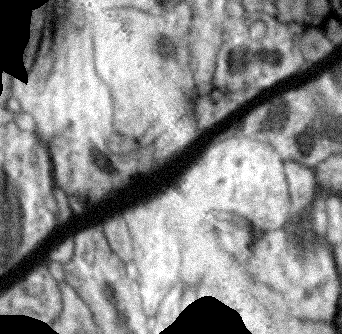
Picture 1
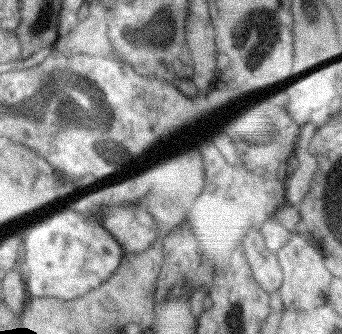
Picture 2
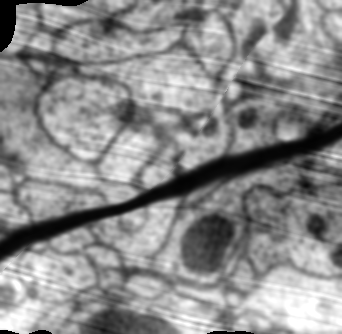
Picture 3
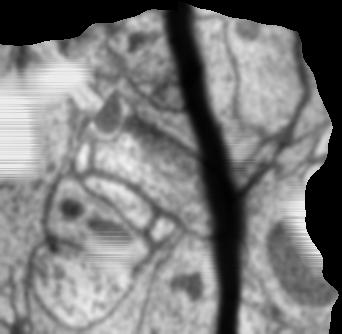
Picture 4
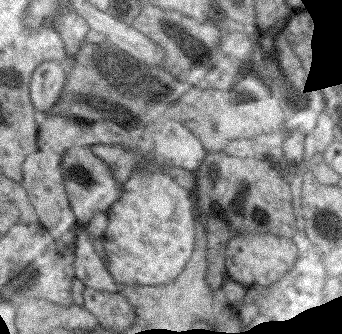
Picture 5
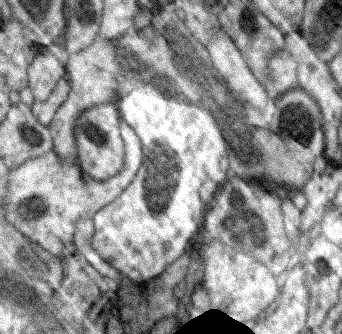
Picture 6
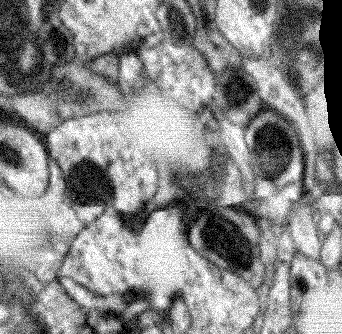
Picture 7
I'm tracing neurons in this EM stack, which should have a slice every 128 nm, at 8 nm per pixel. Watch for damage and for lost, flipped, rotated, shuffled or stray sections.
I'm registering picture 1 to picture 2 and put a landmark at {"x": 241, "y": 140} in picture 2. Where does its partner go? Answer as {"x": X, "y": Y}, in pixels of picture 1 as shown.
{"x": 108, "y": 171}

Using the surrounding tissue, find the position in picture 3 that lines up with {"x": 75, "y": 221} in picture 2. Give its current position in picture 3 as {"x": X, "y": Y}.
{"x": 116, "y": 116}

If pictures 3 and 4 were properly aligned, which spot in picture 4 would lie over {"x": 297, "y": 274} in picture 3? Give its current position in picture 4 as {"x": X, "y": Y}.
{"x": 231, "y": 98}

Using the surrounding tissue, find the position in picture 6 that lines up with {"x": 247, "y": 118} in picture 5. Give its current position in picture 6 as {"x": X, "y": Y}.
{"x": 279, "y": 153}

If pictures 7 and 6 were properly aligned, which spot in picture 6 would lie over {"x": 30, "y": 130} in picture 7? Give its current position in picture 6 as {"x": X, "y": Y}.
{"x": 105, "y": 102}

